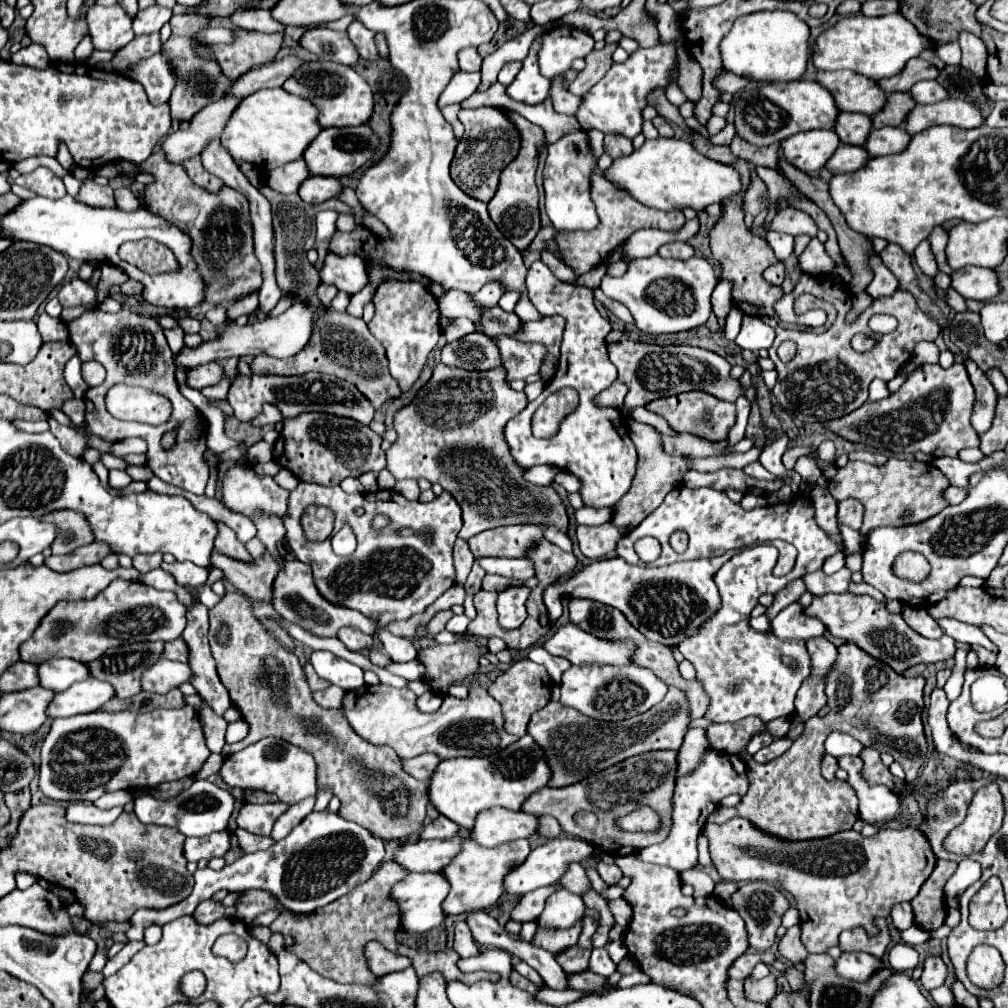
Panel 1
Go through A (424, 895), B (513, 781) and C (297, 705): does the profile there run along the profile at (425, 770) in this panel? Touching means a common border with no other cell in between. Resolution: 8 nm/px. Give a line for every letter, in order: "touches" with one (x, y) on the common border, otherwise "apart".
A: apart
B: touches (434, 771)
C: touches (411, 774)

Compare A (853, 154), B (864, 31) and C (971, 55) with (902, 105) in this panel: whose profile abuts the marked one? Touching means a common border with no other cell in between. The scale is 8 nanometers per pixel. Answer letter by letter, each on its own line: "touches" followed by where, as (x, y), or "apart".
A: apart
B: apart
C: apart

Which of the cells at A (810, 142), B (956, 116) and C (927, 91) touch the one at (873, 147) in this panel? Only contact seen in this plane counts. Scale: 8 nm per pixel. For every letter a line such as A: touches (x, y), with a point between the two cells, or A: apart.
A: apart
B: touches (906, 131)
C: apart

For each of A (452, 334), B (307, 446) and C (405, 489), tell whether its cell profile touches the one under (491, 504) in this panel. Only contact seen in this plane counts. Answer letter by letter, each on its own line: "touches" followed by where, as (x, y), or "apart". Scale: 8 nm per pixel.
A: apart
B: touches (385, 458)
C: touches (407, 478)

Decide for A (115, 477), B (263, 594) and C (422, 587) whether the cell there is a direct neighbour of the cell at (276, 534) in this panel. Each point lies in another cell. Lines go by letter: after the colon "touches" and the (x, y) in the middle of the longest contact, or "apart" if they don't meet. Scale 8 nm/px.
A: apart
B: touches (273, 559)
C: touches (284, 528)

